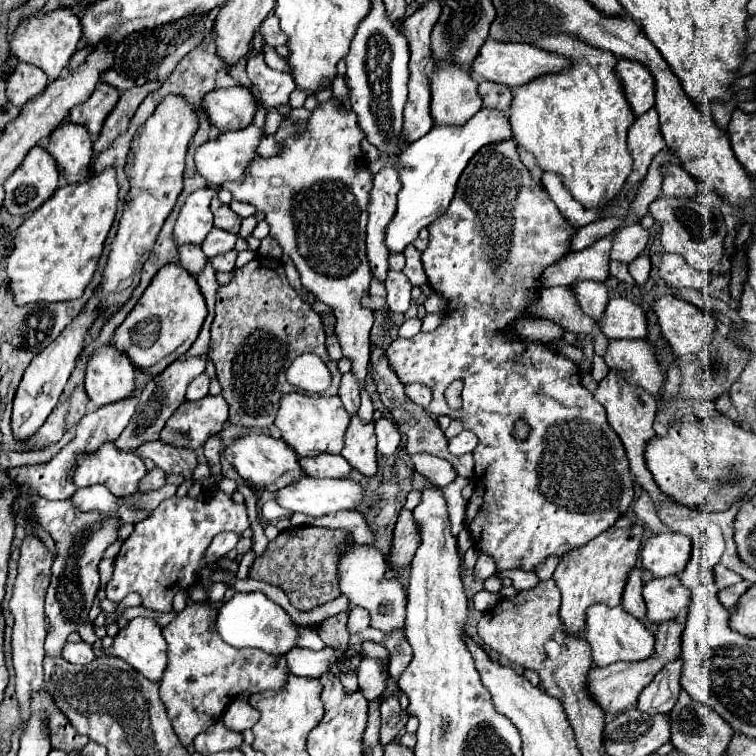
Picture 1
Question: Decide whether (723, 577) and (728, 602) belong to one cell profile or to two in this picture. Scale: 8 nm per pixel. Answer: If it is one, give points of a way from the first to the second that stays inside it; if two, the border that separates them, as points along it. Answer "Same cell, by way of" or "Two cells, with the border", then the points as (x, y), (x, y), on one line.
Two cells, with the border (719, 590), (727, 589), (732, 585), (741, 583), (743, 580)

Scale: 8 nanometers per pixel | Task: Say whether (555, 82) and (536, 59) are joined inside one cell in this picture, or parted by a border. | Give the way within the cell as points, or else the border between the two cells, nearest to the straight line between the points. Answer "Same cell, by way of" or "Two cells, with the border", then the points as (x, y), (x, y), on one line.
Two cells, with the border (530, 82), (532, 81), (532, 79), (540, 77), (540, 75), (545, 75), (546, 73), (553, 73), (564, 70), (567, 66)

